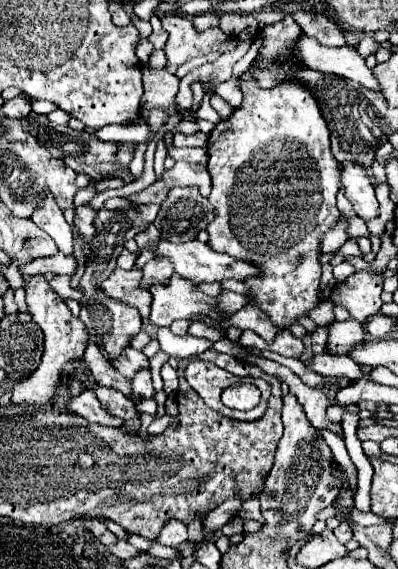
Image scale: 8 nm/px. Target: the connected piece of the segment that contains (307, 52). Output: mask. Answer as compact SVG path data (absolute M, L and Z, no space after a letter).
M302 36L298 42L298 58L306 68L336 74L354 82L360 82L366 88L380 90L372 70L366 66L364 58L358 54L356 48L342 46L342 48L326 48L320 46L316 40Z

